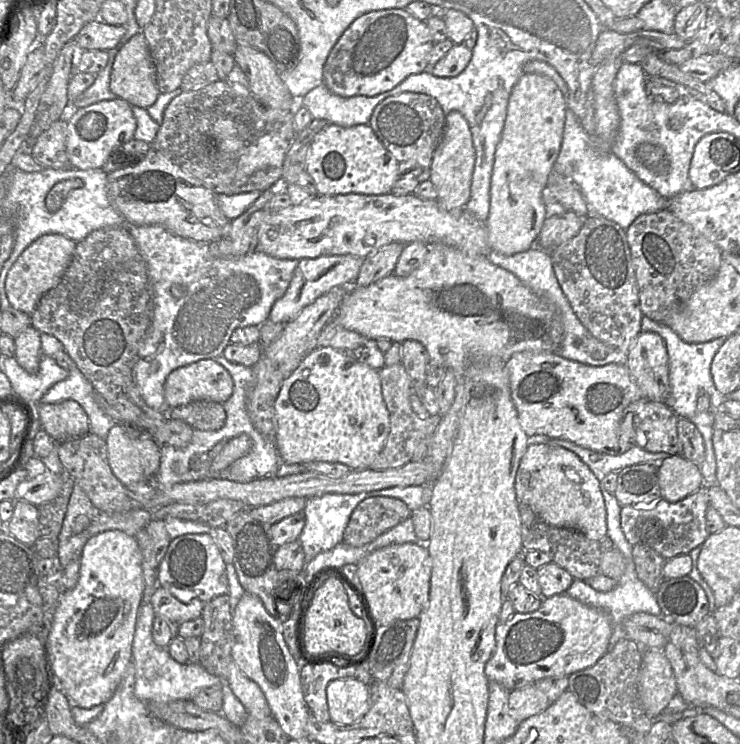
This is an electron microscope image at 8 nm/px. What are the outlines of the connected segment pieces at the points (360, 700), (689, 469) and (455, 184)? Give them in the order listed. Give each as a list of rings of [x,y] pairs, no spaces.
[[[356,678],[331,681],[326,688],[330,721],[351,725],[359,721],[370,706],[370,686]]]
[[[677,454],[660,463],[658,480],[661,498],[672,503],[684,499],[704,485],[700,467]]]
[[[458,111],[446,115],[442,138],[434,151],[430,165],[430,181],[437,191],[436,200],[446,211],[459,211],[470,197],[475,150],[469,125]]]

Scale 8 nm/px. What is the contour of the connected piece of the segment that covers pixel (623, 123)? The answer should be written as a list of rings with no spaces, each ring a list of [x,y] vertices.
[[[624,62],[621,65],[614,81],[614,95],[620,115],[620,126],[616,137],[611,145],[610,152],[614,154],[618,159],[620,159],[631,171],[633,171],[633,168],[630,167],[626,162],[625,153],[627,153],[627,150],[630,150],[631,153],[631,147],[634,144],[644,144],[654,141],[654,114],[652,113],[652,103],[666,102],[659,95],[657,95],[656,98],[650,96],[646,90],[646,82],[647,74],[644,72],[642,66],[639,63],[632,64],[627,62]]]

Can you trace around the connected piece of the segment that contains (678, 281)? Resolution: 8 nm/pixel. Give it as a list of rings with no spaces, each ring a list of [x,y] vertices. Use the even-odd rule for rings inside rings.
[[[669,210],[640,215],[625,232],[640,308],[655,322],[664,322],[668,309],[680,308],[698,287],[714,278],[723,261],[721,250],[712,241]]]

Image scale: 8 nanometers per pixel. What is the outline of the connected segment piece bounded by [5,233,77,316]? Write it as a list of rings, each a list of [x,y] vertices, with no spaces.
[[[44,234],[33,241],[17,258],[5,280],[5,291],[10,305],[29,316],[40,299],[56,287],[68,268],[76,247],[75,241],[62,234]]]

